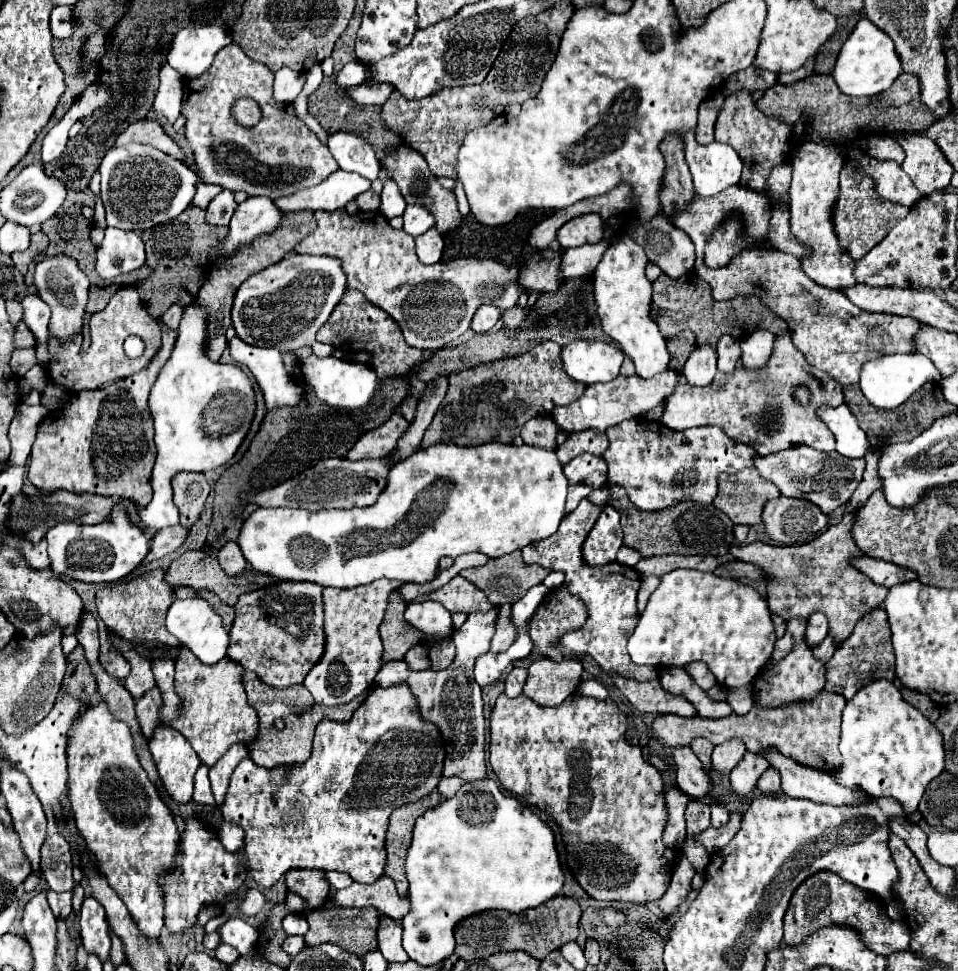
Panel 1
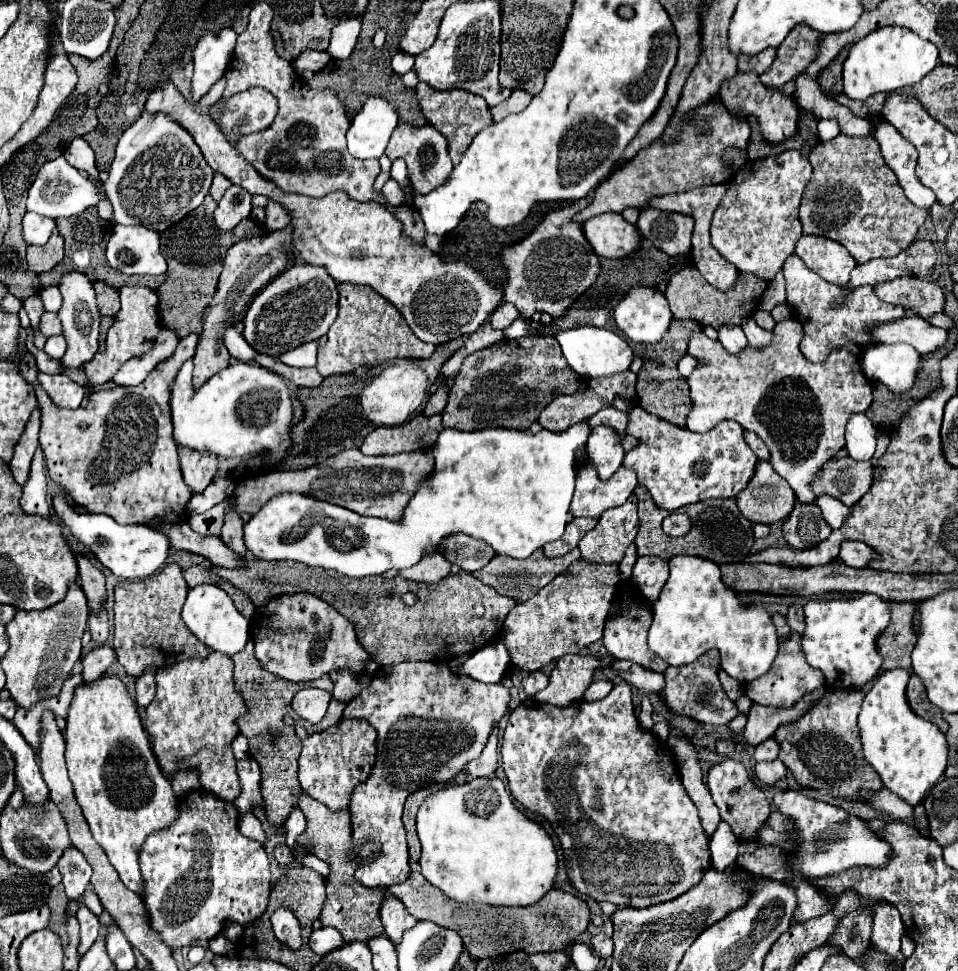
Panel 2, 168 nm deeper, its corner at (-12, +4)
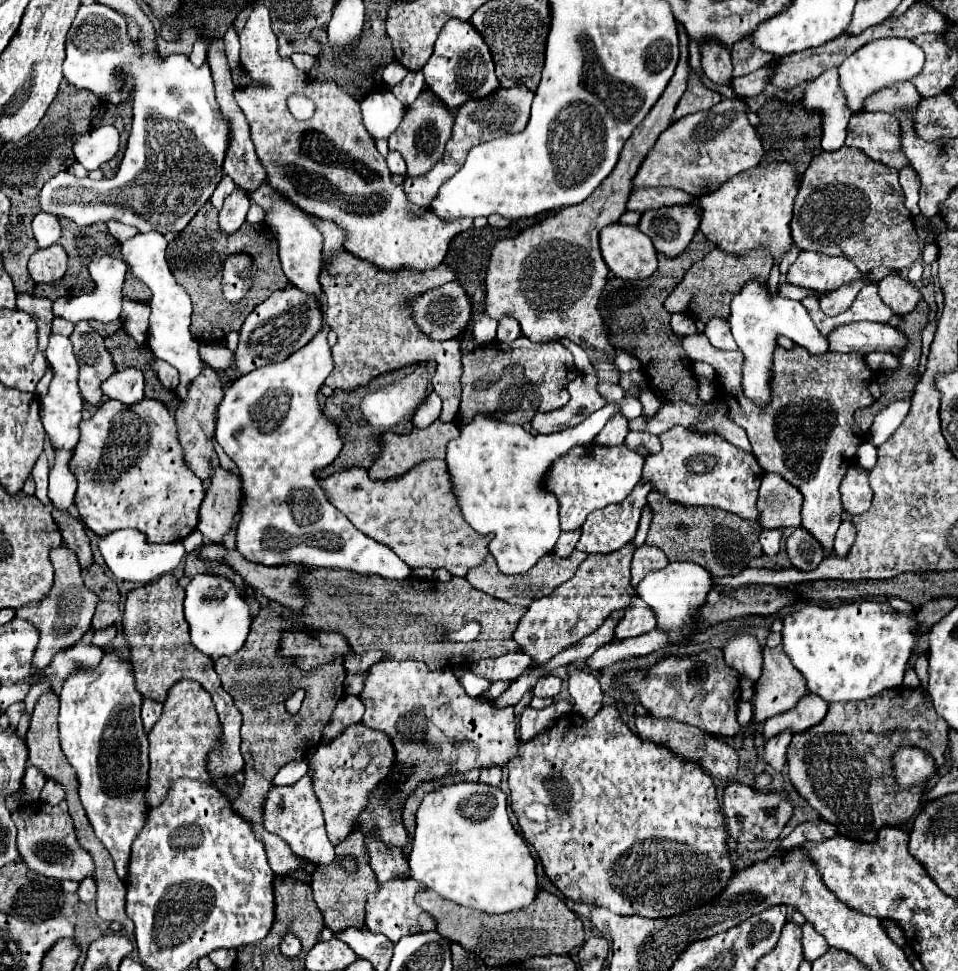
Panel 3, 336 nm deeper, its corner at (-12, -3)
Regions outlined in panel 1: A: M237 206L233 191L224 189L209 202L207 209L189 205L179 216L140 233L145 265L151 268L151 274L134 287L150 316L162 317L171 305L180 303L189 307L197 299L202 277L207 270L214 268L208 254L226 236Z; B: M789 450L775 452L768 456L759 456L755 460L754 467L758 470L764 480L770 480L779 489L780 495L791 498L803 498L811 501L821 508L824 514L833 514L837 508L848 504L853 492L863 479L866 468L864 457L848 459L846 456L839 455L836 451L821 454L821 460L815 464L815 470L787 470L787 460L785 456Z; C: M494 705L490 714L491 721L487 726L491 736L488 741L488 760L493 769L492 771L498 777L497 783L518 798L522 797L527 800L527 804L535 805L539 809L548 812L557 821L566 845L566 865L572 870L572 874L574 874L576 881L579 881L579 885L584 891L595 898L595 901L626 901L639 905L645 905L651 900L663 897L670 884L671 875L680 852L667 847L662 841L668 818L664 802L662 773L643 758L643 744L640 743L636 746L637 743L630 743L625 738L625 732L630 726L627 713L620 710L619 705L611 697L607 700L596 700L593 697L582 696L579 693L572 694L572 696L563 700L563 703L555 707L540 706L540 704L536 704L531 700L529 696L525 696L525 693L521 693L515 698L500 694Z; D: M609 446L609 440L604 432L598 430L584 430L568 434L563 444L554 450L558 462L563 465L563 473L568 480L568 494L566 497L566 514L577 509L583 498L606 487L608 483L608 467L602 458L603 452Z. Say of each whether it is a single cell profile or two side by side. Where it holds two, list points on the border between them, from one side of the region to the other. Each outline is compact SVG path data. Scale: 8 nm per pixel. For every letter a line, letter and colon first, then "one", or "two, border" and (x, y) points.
A: two, border (206, 209), (205, 219), (209, 223), (225, 225), (227, 227)
B: one
C: one
D: two, border (601, 456), (583, 452), (563, 465)

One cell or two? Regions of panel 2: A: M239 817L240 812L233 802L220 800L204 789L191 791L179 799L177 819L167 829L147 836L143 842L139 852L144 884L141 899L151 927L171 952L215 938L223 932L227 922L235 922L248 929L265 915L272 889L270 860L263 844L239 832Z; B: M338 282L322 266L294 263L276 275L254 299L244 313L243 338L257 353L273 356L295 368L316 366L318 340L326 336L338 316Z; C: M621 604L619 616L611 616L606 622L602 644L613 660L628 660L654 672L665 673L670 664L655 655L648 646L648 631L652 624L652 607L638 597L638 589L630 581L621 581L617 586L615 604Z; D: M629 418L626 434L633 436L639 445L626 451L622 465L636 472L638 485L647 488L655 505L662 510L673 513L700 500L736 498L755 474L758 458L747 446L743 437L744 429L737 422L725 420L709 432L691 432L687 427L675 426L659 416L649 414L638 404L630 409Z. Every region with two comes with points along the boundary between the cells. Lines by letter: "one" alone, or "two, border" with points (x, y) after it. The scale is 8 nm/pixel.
A: one
B: two, border (317, 341), (311, 340), (293, 347), (285, 351), (278, 359)
C: one
D: one

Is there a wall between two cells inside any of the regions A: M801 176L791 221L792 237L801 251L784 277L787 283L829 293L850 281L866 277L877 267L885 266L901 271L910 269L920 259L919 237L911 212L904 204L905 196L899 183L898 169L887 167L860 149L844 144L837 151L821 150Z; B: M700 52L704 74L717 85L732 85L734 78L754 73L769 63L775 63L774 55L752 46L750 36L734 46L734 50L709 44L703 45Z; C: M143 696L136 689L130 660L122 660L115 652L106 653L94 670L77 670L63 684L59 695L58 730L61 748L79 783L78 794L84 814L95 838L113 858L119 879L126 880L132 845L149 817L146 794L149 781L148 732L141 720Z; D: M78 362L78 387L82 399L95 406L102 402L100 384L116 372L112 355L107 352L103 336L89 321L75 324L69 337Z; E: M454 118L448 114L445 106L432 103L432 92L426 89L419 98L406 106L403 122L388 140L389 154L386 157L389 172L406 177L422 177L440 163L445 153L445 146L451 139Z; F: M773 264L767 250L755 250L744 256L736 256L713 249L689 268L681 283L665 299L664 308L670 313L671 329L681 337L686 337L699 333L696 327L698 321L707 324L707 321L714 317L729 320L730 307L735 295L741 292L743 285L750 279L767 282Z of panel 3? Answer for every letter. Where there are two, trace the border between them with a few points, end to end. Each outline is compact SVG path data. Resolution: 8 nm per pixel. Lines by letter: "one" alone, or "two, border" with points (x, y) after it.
A: two, border (801, 250), (814, 250), (824, 254), (846, 256), (865, 276)
B: two, border (730, 50), (729, 56), (734, 77)
C: one
D: one
E: two, border (389, 150), (395, 150), (402, 157), (406, 173)
F: two, border (670, 314), (672, 312), (682, 312), (690, 316), (695, 322)

